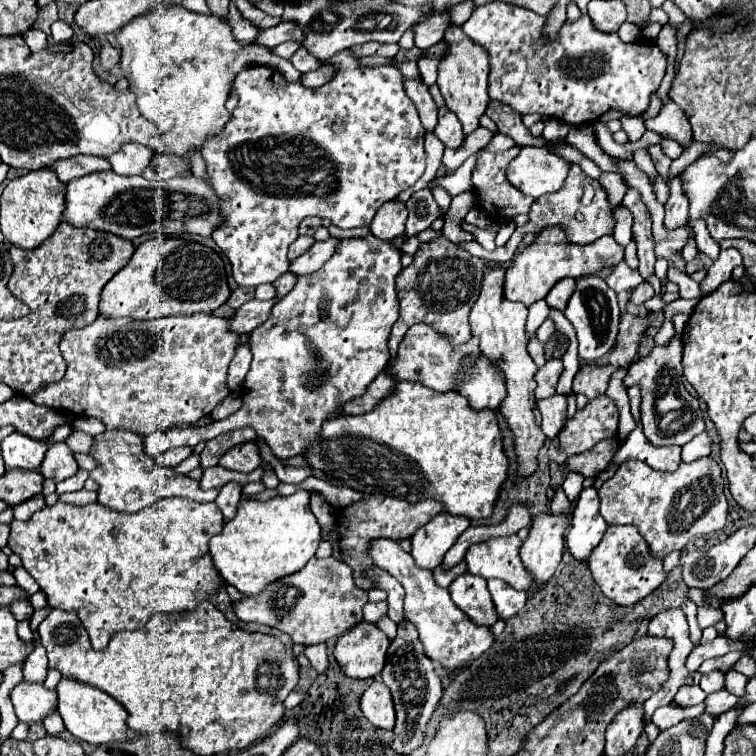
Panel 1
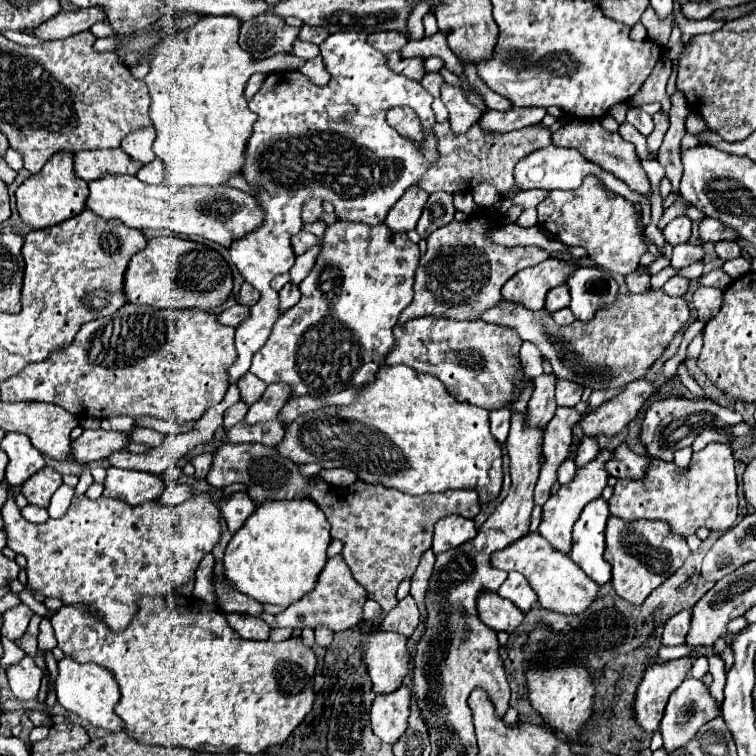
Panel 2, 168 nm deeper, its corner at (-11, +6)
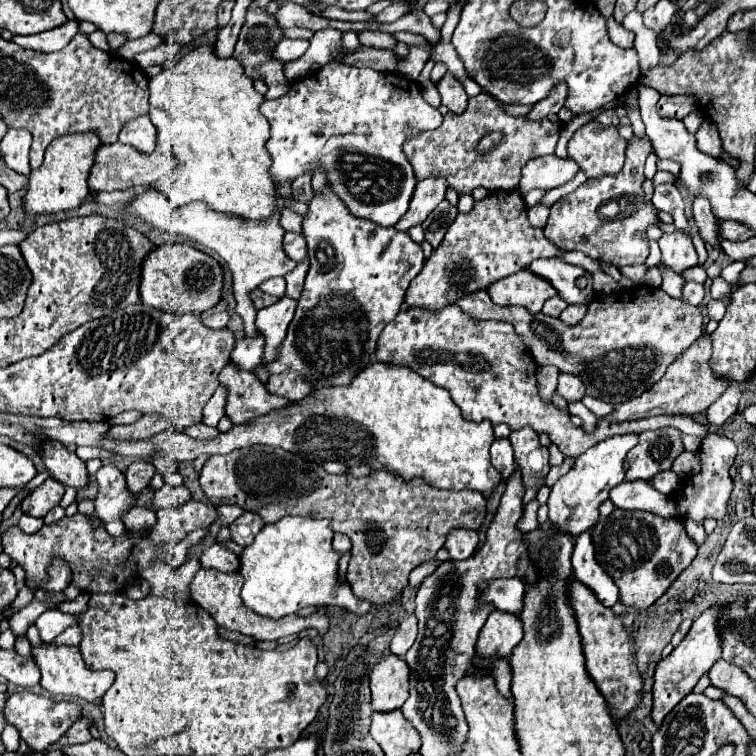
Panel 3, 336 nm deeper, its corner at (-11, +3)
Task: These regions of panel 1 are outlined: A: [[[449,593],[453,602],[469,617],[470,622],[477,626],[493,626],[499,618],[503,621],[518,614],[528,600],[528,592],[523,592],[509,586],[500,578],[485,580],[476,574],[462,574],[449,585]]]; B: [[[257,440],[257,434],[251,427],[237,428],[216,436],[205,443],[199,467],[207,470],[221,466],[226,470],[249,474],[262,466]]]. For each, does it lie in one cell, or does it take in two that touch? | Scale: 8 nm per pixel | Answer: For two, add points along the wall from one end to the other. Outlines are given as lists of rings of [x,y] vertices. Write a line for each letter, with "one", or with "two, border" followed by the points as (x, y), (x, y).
A: two, border (487, 580), (486, 586), (499, 617)
B: two, border (256, 441), (245, 441), (233, 445), (218, 458), (218, 465)

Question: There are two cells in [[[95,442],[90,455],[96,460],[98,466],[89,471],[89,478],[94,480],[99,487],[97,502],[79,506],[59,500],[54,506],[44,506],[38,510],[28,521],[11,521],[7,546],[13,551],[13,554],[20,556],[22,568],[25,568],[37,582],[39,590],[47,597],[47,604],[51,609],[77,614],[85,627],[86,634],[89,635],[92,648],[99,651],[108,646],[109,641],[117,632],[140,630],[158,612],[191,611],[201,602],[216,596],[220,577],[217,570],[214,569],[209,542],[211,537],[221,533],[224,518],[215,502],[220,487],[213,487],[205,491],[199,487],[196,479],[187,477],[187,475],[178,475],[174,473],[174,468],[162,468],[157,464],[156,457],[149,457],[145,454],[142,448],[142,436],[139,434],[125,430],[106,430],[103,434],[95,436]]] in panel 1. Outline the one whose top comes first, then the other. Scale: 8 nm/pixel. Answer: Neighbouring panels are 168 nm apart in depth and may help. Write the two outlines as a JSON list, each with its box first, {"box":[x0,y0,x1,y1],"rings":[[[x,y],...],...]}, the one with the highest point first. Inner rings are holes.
[{"box":[89,430,220,512],"rings":[[[106,430],[95,436],[95,445],[90,455],[98,466],[89,471],[89,478],[98,485],[97,502],[116,512],[138,512],[165,498],[183,497],[196,502],[215,501],[220,487],[202,490],[198,481],[174,473],[174,468],[162,468],[156,457],[149,457],[142,448],[142,436],[125,430]]]},{"box":[7,497,223,651],"rings":[[[183,497],[165,498],[145,509],[129,514],[116,512],[107,506],[102,506],[99,502],[79,506],[59,500],[54,506],[44,506],[38,510],[28,521],[11,521],[7,546],[13,551],[13,554],[20,556],[22,568],[25,568],[27,573],[37,582],[39,590],[47,597],[47,604],[51,609],[77,614],[83,627],[85,627],[86,634],[89,635],[92,648],[99,651],[108,646],[109,641],[117,632],[140,630],[158,612],[182,613],[191,611],[201,602],[216,596],[220,577],[217,570],[214,569],[209,542],[211,537],[221,533],[223,526],[223,514],[215,501],[196,502],[196,500]]]}]

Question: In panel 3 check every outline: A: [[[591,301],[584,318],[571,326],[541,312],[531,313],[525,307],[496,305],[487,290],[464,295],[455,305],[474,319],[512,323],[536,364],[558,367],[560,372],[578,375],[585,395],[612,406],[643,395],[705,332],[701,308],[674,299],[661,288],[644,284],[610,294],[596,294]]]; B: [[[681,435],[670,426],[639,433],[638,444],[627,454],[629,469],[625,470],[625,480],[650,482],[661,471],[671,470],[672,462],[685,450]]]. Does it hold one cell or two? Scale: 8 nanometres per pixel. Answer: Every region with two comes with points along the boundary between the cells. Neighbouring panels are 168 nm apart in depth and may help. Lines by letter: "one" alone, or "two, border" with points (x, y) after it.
A: one
B: one

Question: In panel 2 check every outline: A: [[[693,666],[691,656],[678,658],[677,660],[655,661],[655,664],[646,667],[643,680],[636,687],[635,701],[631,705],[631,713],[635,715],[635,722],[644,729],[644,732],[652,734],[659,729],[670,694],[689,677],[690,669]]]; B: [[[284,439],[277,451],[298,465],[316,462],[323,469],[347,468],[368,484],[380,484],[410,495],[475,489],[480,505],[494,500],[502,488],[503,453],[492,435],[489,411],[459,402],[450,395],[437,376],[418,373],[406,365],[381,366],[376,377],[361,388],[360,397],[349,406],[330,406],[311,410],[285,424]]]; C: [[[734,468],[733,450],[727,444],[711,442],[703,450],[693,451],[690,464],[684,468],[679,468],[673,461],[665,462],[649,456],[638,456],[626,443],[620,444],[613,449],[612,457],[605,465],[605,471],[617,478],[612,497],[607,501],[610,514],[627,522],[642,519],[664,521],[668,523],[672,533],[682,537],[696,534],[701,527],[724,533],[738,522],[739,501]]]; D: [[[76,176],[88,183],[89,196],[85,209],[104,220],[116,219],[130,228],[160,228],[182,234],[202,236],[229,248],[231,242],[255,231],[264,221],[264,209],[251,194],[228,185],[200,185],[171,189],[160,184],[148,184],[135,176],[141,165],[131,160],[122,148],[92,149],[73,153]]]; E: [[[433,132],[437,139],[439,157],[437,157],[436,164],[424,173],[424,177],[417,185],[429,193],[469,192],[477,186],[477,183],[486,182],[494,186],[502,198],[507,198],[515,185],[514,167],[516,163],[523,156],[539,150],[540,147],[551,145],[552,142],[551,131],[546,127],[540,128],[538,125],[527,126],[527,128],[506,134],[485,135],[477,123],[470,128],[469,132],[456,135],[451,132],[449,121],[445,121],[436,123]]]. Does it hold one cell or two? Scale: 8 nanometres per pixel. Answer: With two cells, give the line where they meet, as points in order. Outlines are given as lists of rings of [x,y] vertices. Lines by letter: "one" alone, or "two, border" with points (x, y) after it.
A: one
B: one
C: two, border (649, 457), (648, 466), (641, 478), (617, 479)
D: two, border (134, 175), (107, 172), (88, 183)
E: one

